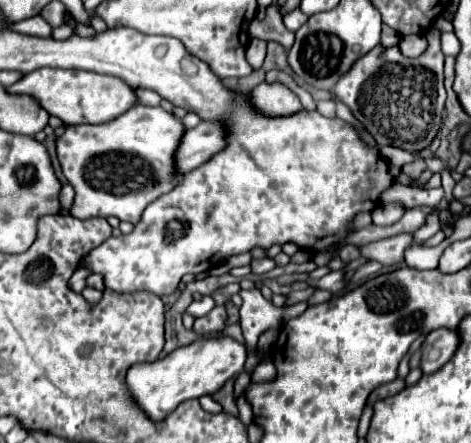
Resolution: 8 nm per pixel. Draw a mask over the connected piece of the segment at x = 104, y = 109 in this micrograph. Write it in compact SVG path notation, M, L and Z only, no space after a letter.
M40 68L26 74L18 84L10 86L8 92L22 92L38 98L48 114L58 116L64 124L102 124L138 104L134 90L124 80L88 70Z

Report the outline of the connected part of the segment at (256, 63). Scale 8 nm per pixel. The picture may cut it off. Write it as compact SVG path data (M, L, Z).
M250 40L248 48L246 48L246 60L250 60L250 66L252 68L260 68L262 62L264 62L264 56L266 56L266 42L264 40Z

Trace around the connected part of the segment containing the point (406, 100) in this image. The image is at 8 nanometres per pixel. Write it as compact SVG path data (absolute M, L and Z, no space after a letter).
M430 28L426 52L418 58L404 58L398 48L372 48L354 62L354 68L338 80L336 100L346 104L354 118L370 132L378 146L398 146L416 154L432 144L444 122L444 54L440 50L440 32Z

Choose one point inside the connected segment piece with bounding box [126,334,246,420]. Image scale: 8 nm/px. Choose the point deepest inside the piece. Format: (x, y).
(202, 368)

